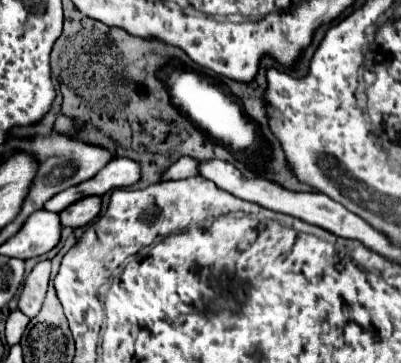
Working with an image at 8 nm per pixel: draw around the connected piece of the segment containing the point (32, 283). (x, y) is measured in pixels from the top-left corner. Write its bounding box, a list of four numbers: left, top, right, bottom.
[18,260,50,318]

